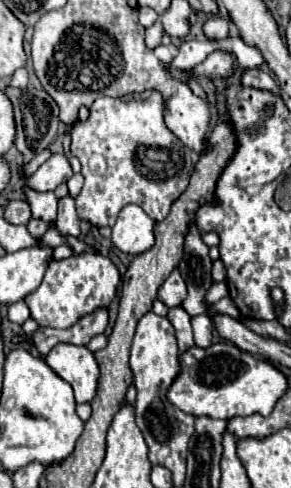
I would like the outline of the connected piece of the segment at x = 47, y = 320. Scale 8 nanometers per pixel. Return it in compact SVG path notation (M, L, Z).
M79 254L79 256L65 258L65 260L53 260L47 266L41 286L25 298L25 304L31 310L31 318L35 318L39 322L39 326L67 328L67 326L73 326L83 314L91 314L97 308L107 308L111 304L111 300L115 298L117 284L119 284L119 270L115 268L115 264L109 258L99 256L99 254Z

